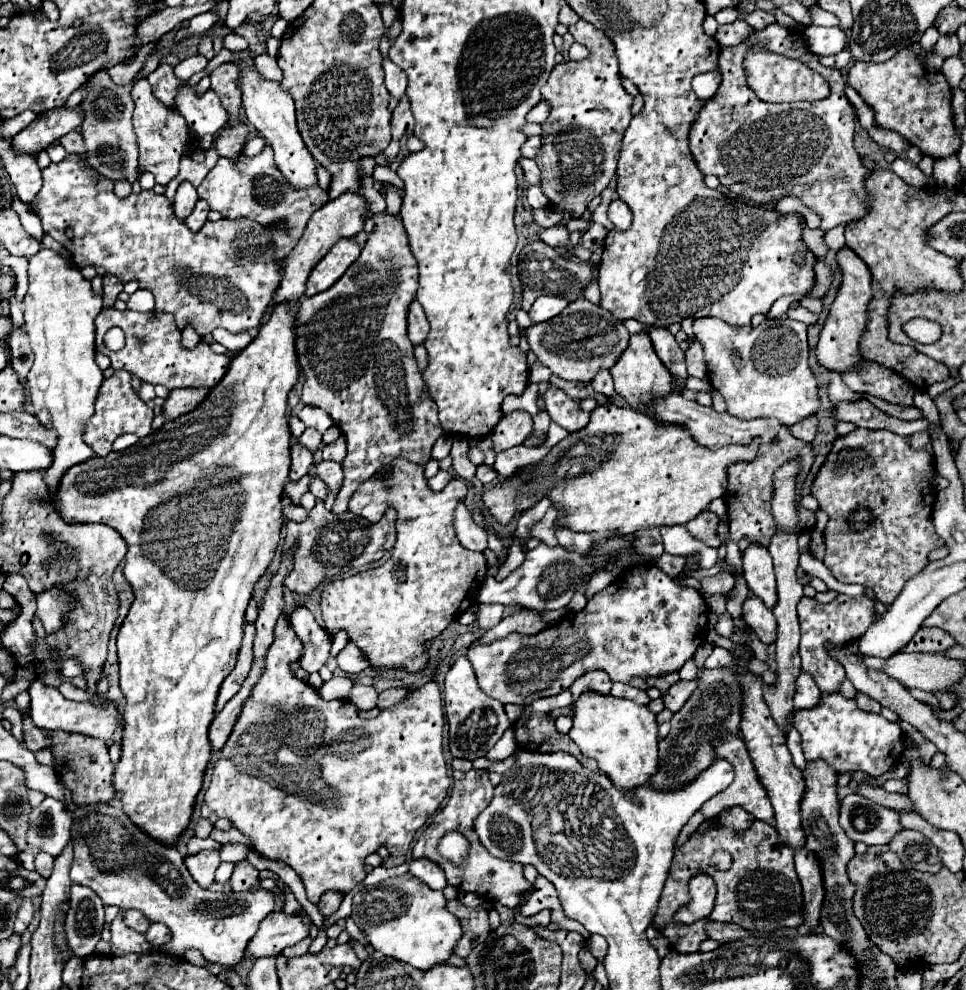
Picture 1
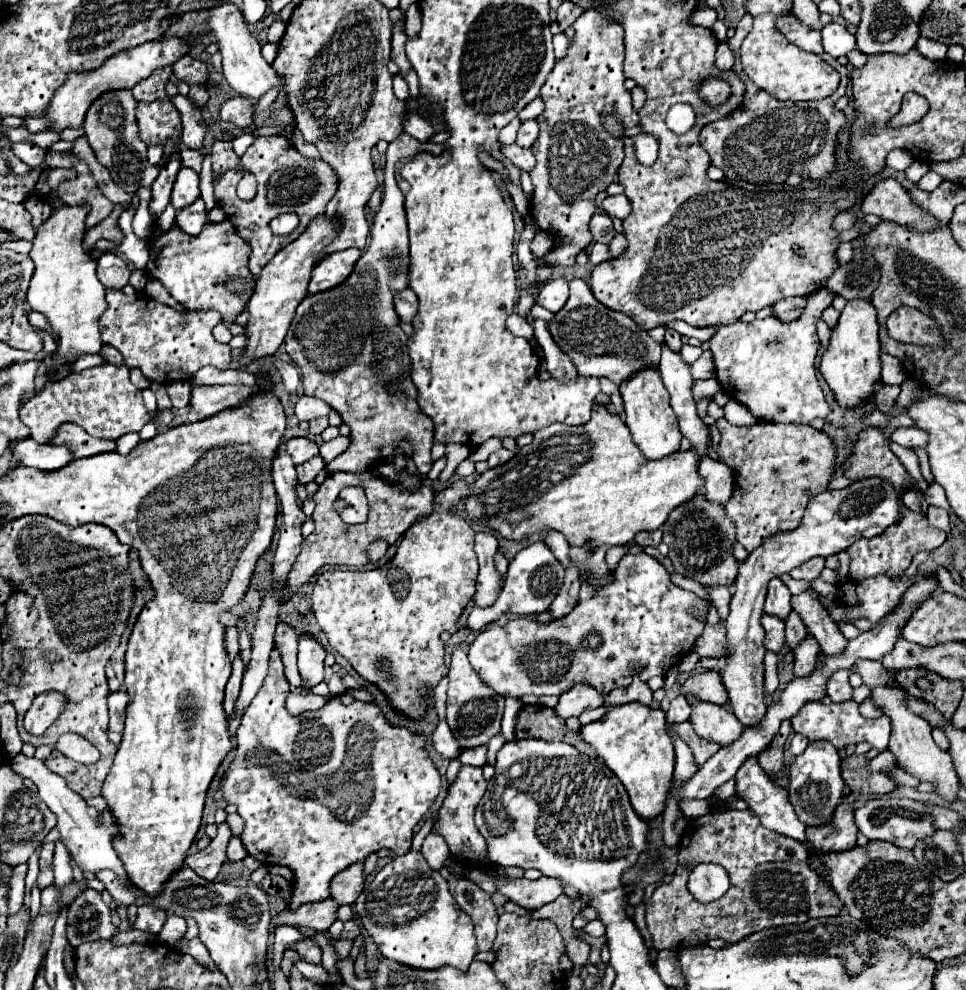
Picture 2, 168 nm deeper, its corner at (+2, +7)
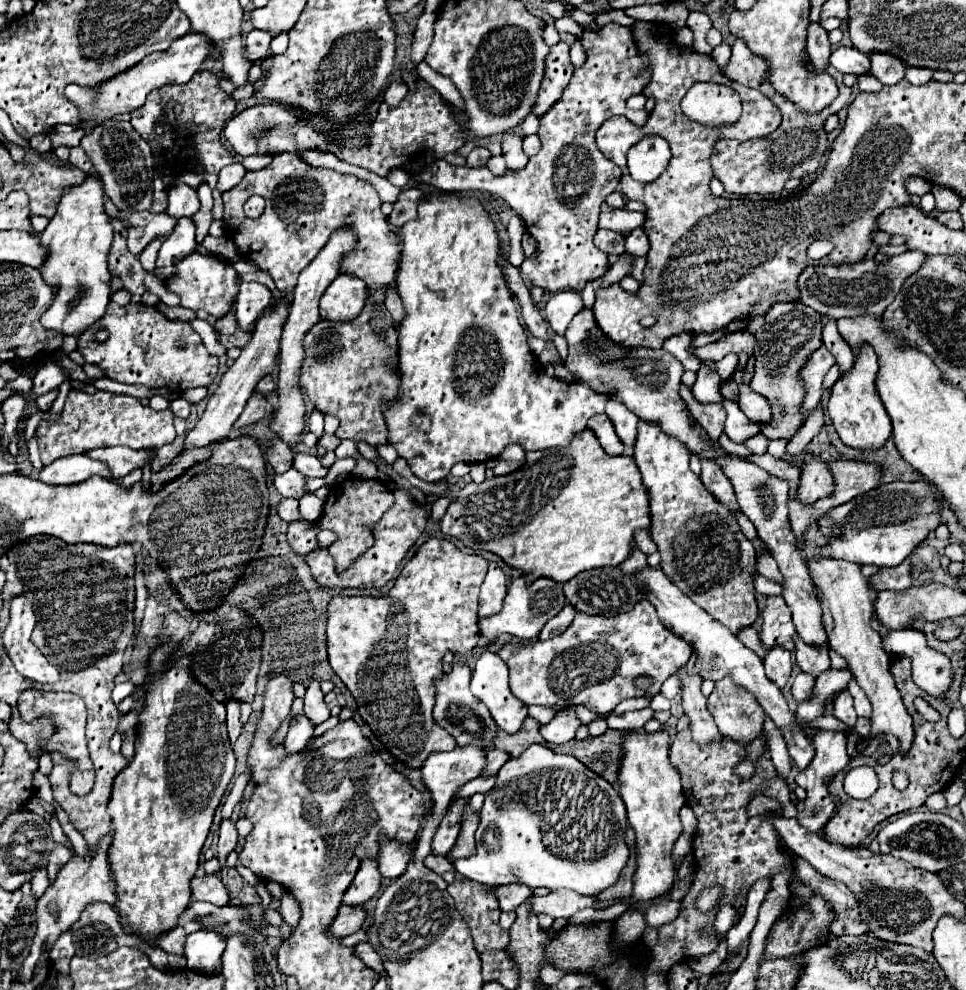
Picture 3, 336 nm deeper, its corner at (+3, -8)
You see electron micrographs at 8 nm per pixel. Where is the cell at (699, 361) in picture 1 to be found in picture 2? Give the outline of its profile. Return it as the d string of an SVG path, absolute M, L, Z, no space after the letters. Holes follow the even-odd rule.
M703 351L701 357L691 365L691 375L693 375L693 379L711 379L711 377L715 377L715 365L713 365L711 351Z

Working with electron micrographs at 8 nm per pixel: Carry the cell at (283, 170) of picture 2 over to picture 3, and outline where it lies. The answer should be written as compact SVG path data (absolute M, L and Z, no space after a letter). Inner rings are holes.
M284 152L256 172L246 172L242 182L222 194L224 198L224 224L226 236L234 240L238 252L252 260L260 270L266 270L280 292L292 292L298 274L322 250L328 234L336 226L348 224L358 236L356 252L348 254L342 262L342 272L362 278L368 288L390 284L396 276L396 262L402 252L400 236L390 228L388 218L380 212L382 200L376 190L356 176L338 174L326 168L308 166L298 154ZM260 194L266 200L266 210L260 218L250 220L244 216L242 206L252 196Z

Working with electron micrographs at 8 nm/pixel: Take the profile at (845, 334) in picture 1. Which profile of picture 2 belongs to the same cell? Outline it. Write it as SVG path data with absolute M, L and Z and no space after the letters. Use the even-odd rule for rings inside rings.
M853 299L845 305L839 325L831 333L831 345L821 357L821 375L831 387L835 401L841 409L855 409L875 395L875 387L881 383L879 361L879 337L877 337L877 313L871 301Z

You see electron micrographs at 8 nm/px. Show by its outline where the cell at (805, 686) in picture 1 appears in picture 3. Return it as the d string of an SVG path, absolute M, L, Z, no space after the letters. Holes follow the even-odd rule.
M794 634L794 642L796 642L796 664L800 666L802 672L818 676L818 672L824 672L826 668L830 668L830 658L828 658L828 648L810 648L808 644L804 644L804 640Z

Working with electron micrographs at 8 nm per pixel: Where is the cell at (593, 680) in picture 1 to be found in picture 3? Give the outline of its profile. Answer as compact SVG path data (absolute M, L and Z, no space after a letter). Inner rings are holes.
M564 708L552 718L550 724L544 724L540 728L540 734L550 744L564 744L564 742L574 738L574 734L580 726L582 726L582 722L580 722L576 710L574 708Z

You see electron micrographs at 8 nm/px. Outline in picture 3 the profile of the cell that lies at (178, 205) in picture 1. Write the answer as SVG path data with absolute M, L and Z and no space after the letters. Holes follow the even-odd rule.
M178 182L168 190L168 208L166 208L166 212L172 218L194 216L194 212L198 212L198 208L200 208L200 200L198 200L198 194L192 186Z

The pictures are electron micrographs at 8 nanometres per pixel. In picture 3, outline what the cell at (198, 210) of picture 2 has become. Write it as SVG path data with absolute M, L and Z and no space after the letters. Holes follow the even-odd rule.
M180 218L178 224L174 226L172 234L166 236L166 240L162 242L162 248L158 252L158 260L156 260L158 278L164 280L166 276L170 276L170 272L174 272L172 262L176 258L188 256L196 248L198 248L198 242L196 242L194 222L190 218Z

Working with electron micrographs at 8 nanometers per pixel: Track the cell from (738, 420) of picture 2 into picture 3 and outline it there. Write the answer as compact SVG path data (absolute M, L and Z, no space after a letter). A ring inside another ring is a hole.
M758 432L756 436L744 440L742 444L744 444L752 454L764 454L764 452L766 452L766 442L768 442L768 438L762 436L762 432Z

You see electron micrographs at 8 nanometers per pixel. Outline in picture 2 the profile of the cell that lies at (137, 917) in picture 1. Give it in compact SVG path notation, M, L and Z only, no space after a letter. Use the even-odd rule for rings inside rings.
M143 905L143 907L139 907L135 929L149 931L149 933L157 935L159 929L163 929L163 921L165 921L165 919L167 919L167 911L155 909L153 905Z

